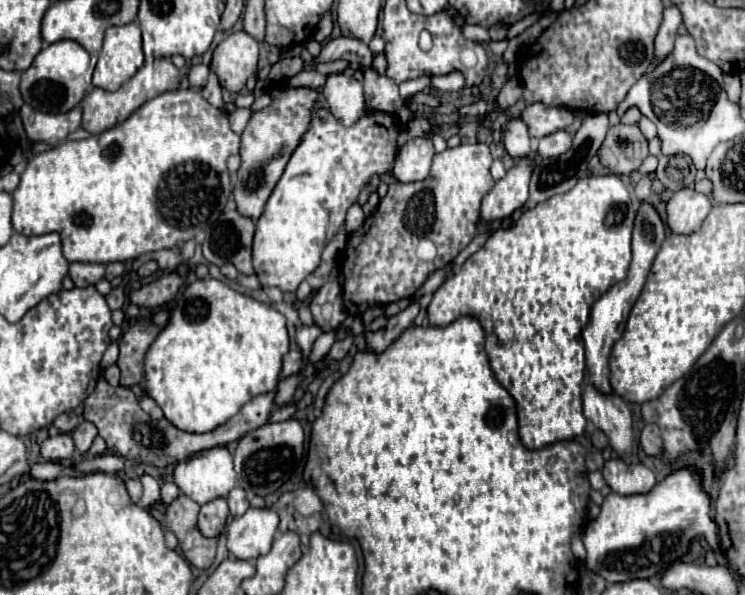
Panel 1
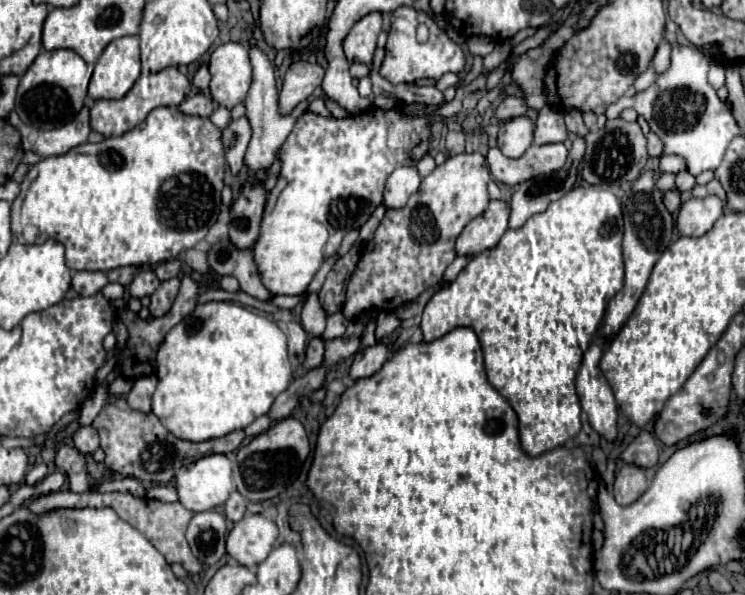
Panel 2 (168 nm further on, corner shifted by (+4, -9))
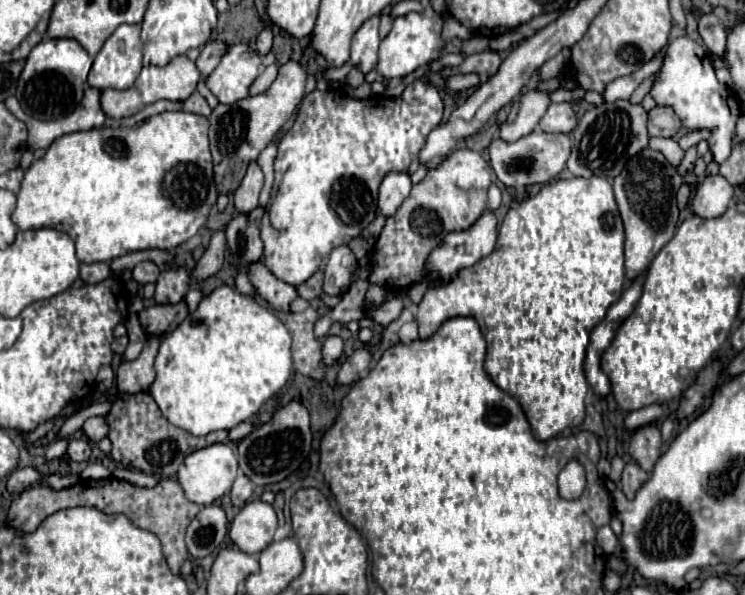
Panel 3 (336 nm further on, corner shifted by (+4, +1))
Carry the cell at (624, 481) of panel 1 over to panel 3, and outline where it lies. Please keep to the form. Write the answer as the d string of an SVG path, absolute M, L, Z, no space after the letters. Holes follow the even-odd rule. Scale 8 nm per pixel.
M628 461L622 473L622 491L628 499L632 499L636 495L636 491L644 485L644 481L648 479L648 473L644 469L640 469L640 465L636 465L636 461Z

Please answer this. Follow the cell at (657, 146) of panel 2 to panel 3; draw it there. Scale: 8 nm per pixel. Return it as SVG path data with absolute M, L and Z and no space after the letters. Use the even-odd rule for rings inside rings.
M654 107L648 113L648 135L650 137L674 137L680 129L680 121L670 107Z

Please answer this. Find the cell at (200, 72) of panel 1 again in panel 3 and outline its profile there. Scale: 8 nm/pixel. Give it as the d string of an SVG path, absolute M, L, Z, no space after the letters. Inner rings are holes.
M210 41L210 43L206 43L206 45L202 47L200 57L196 59L196 67L200 69L200 73L202 73L204 79L214 71L214 67L218 65L218 61L220 61L222 53L226 51L226 47L228 47L228 45L222 43L222 41Z

